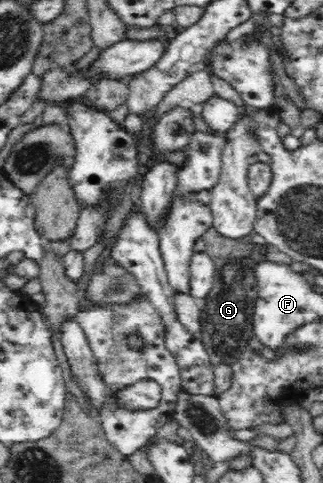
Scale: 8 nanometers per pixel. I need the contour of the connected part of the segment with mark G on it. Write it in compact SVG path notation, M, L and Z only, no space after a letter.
M213 226L202 234L202 239L206 243L209 257L215 264L215 284L207 295L207 305L202 311L200 341L205 345L213 364L234 363L240 353L249 348L248 342L254 334L253 312L259 289L256 279L257 264L261 262L291 264L293 260L287 254L279 252L271 243L251 244L251 242L241 242L241 240L246 240L241 237L231 240L219 234Z

